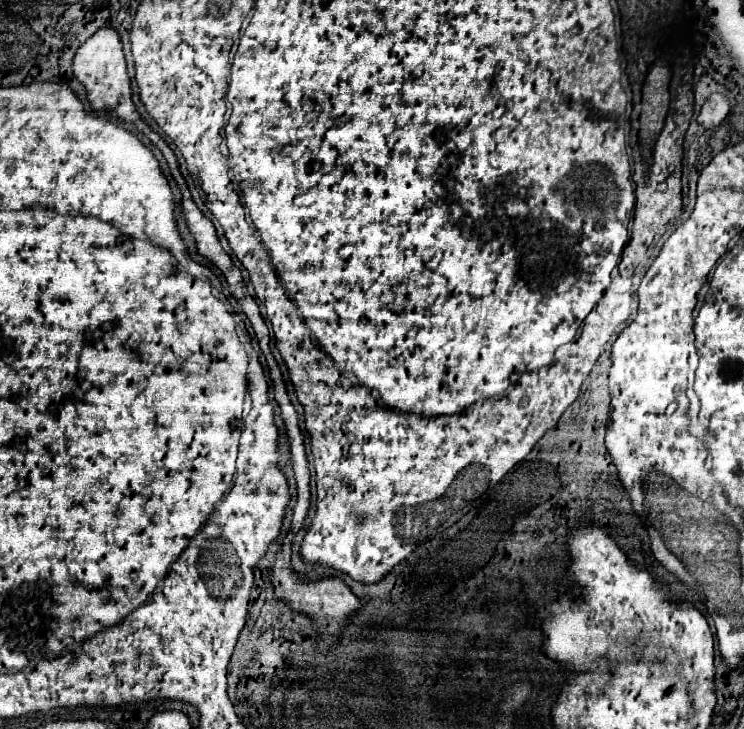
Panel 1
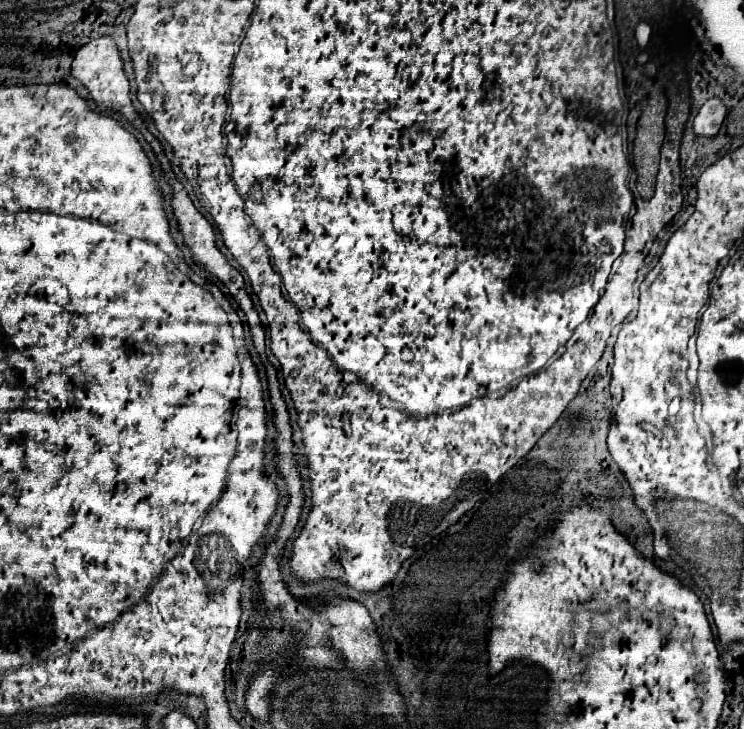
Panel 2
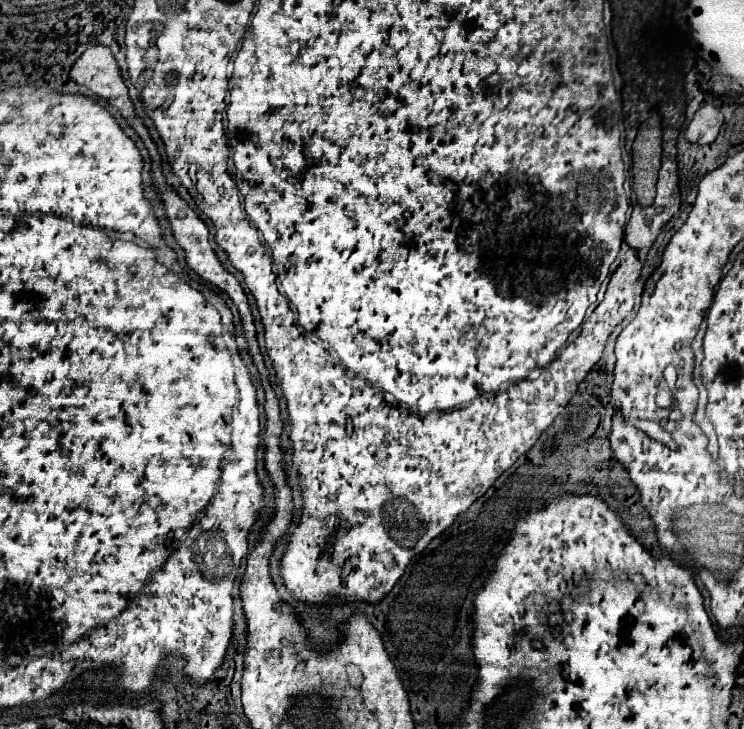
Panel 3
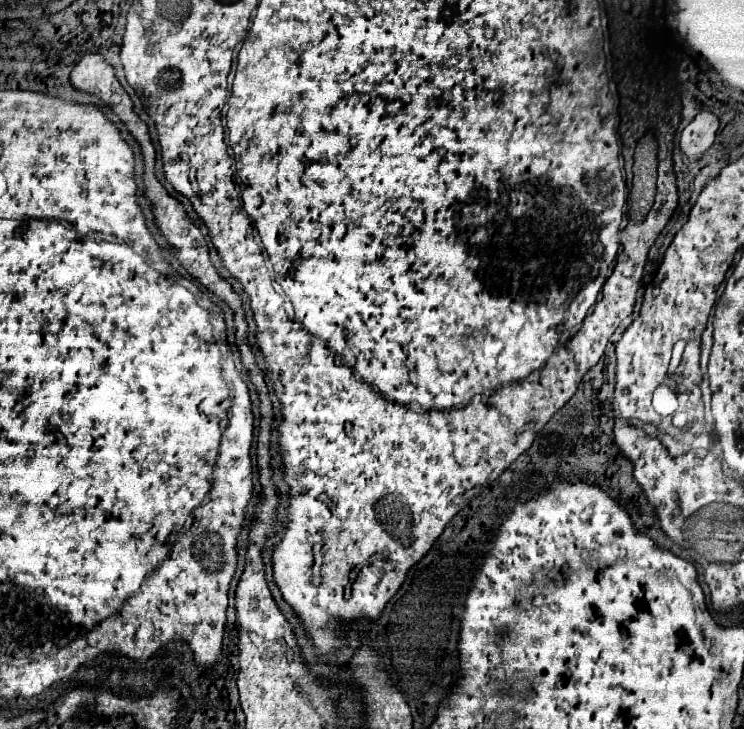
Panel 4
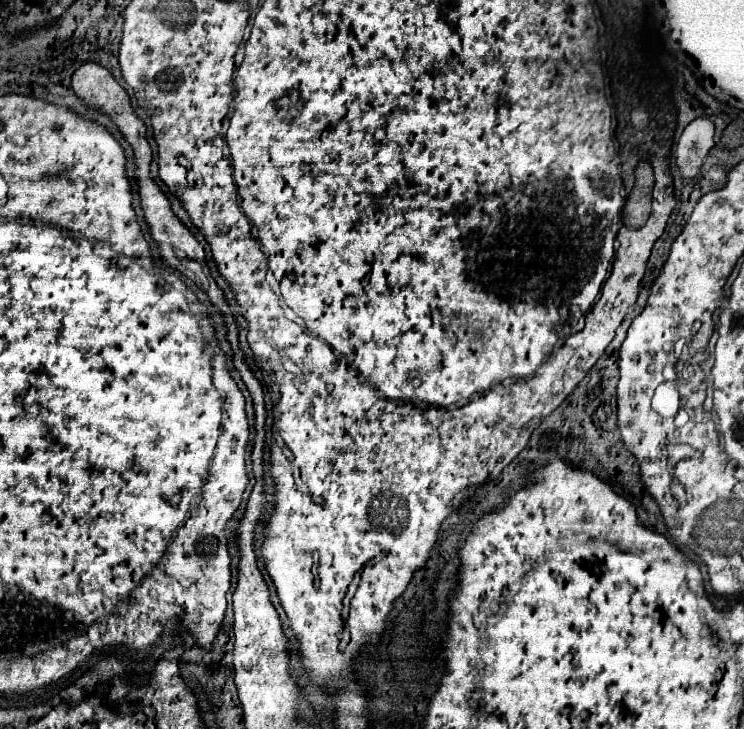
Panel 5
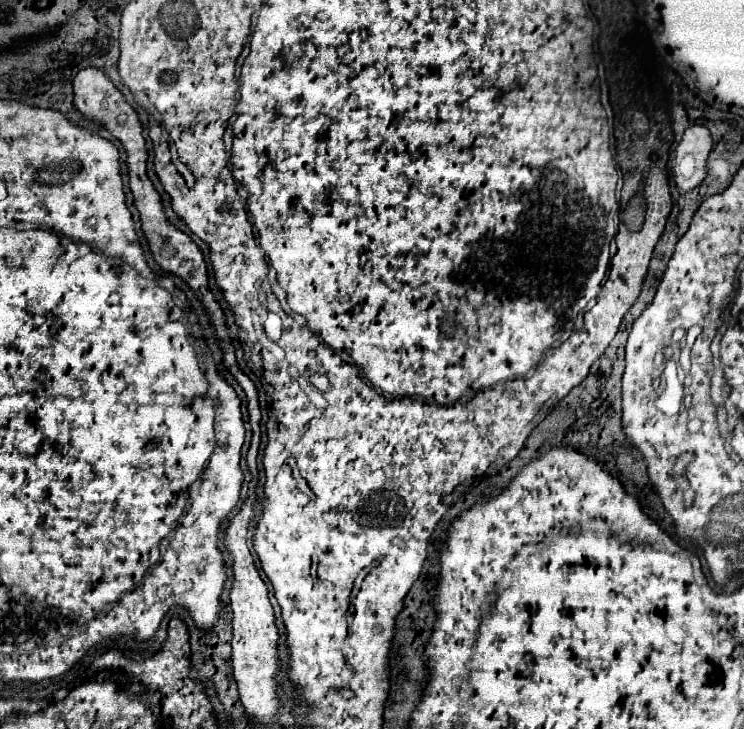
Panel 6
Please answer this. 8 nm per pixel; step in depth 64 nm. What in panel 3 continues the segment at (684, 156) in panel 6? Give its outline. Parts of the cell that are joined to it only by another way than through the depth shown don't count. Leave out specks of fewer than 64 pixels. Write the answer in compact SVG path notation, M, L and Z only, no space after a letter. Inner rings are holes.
M704 104L688 124L686 138L692 144L710 144L716 140L722 122L724 122L724 116L720 108L714 104Z

